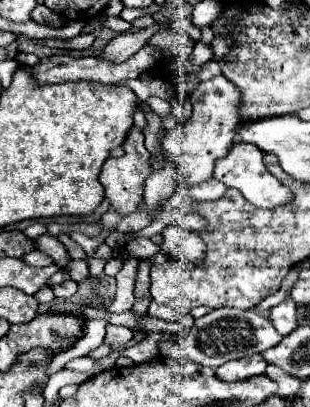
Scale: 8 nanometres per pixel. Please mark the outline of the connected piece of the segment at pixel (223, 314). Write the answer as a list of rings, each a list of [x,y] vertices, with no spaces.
[[[215,309],[205,317],[195,319],[193,327],[185,335],[185,353],[187,359],[205,365],[205,367],[219,367],[227,361],[249,357],[255,353],[261,353],[265,349],[275,347],[281,341],[281,335],[275,331],[271,321],[255,311],[243,311],[243,309]]]

